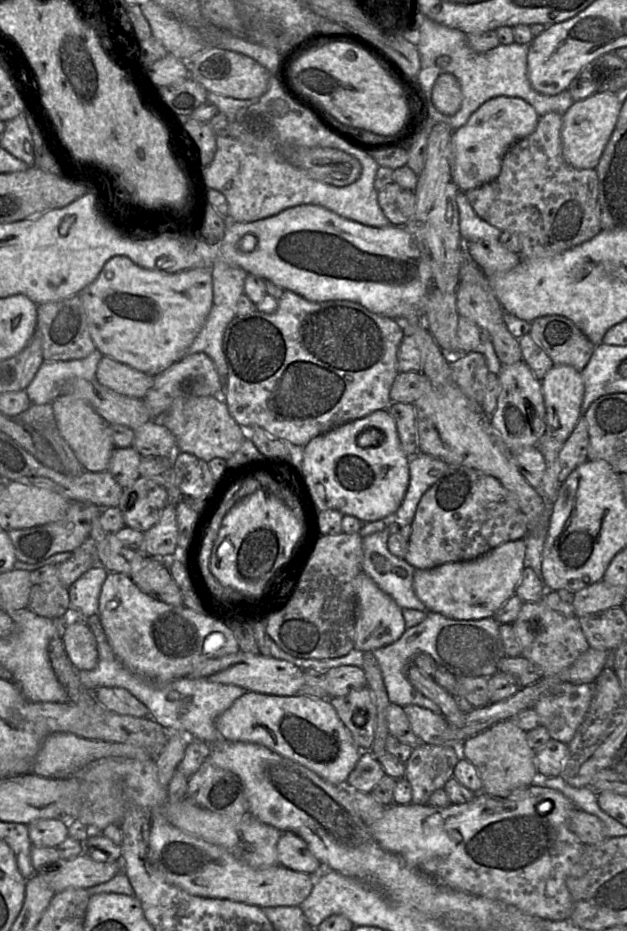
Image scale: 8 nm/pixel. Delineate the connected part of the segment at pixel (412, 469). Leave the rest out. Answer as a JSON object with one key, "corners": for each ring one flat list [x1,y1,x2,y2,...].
{"corners":[[417,452,409,462,409,484,395,518,400,523,410,524,416,513,422,495,447,471,448,464,443,460]]}

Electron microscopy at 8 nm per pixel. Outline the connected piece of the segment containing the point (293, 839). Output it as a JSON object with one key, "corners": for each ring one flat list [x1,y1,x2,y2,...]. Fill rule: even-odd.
{"corners":[[291,831,282,832,277,843,277,855,279,865,296,872,311,874,321,867,306,842]]}

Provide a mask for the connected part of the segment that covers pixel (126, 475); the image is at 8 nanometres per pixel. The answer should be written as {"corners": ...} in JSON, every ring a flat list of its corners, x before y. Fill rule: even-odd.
{"corners":[[133,447,115,448,107,471,122,488,132,486,140,477,139,465,142,456]]}

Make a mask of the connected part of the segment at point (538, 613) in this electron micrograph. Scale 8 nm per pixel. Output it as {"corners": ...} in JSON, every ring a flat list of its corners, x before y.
{"corners":[[542,600,535,603,524,602,512,625,521,646,521,656,535,664,543,676,558,675,590,648,579,619,551,609]]}

